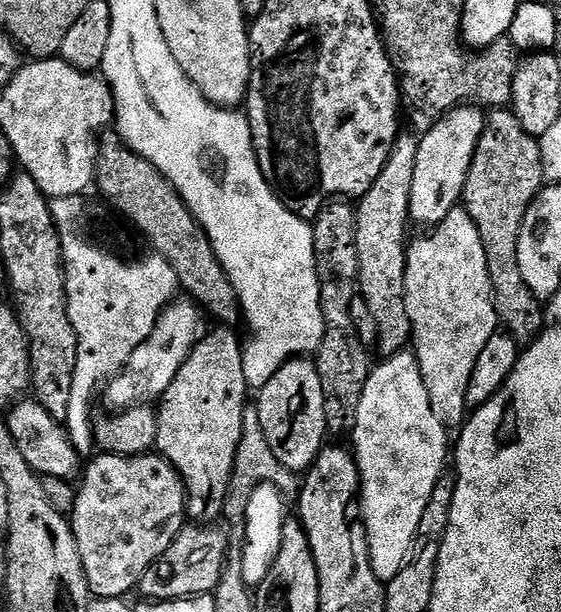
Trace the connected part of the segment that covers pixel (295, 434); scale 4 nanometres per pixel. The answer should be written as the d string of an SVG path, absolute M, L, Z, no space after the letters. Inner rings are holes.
M307 357L291 359L269 377L264 387L258 388L257 395L261 429L265 429L265 441L269 441L277 461L289 472L306 472L323 450L323 438L329 435L318 366Z

